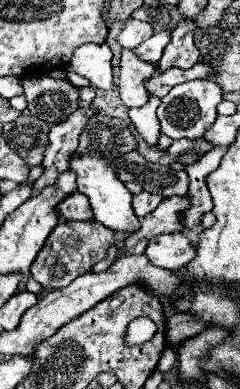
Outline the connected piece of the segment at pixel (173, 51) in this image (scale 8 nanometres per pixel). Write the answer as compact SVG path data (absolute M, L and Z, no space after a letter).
M182 20L174 30L170 44L164 48L162 58L158 60L158 68L164 72L168 68L192 68L200 60L200 52L194 46L194 22Z

